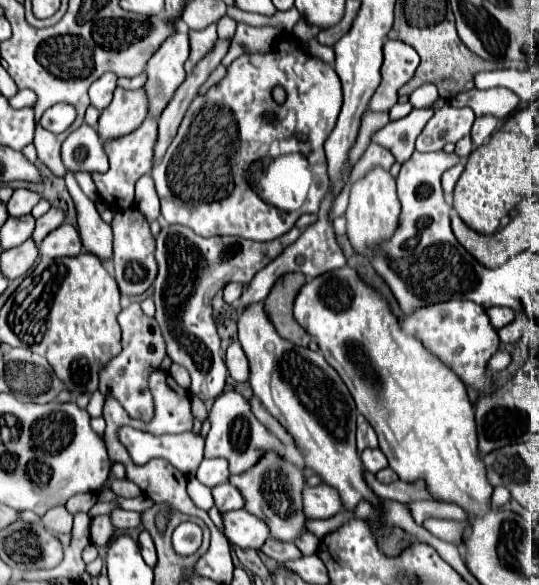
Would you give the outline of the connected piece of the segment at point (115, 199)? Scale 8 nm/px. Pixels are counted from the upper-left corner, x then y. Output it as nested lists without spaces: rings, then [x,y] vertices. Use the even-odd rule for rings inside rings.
[[[146,118],[140,128],[130,132],[128,136],[104,140],[104,150],[110,158],[110,170],[104,174],[92,174],[98,194],[114,208],[128,210],[134,206],[134,184],[142,174],[148,174],[154,164],[154,144],[156,144],[156,126],[158,118]]]

